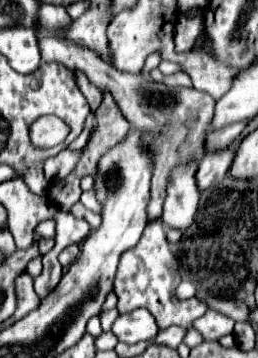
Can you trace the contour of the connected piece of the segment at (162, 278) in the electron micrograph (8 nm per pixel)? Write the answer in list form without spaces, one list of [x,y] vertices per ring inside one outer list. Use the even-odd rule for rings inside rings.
[[[161,218],[151,220],[151,224],[147,224],[141,240],[123,254],[121,262],[119,262],[119,270],[115,274],[115,282],[113,282],[113,290],[119,298],[117,302],[117,310],[119,314],[127,314],[135,308],[147,308],[159,330],[169,328],[169,326],[191,326],[195,318],[203,316],[207,306],[203,306],[201,300],[197,298],[189,298],[189,300],[179,300],[175,296],[175,288],[181,282],[181,274],[179,274],[179,260],[177,256],[169,250],[169,242],[165,238],[165,230],[161,224]]]

